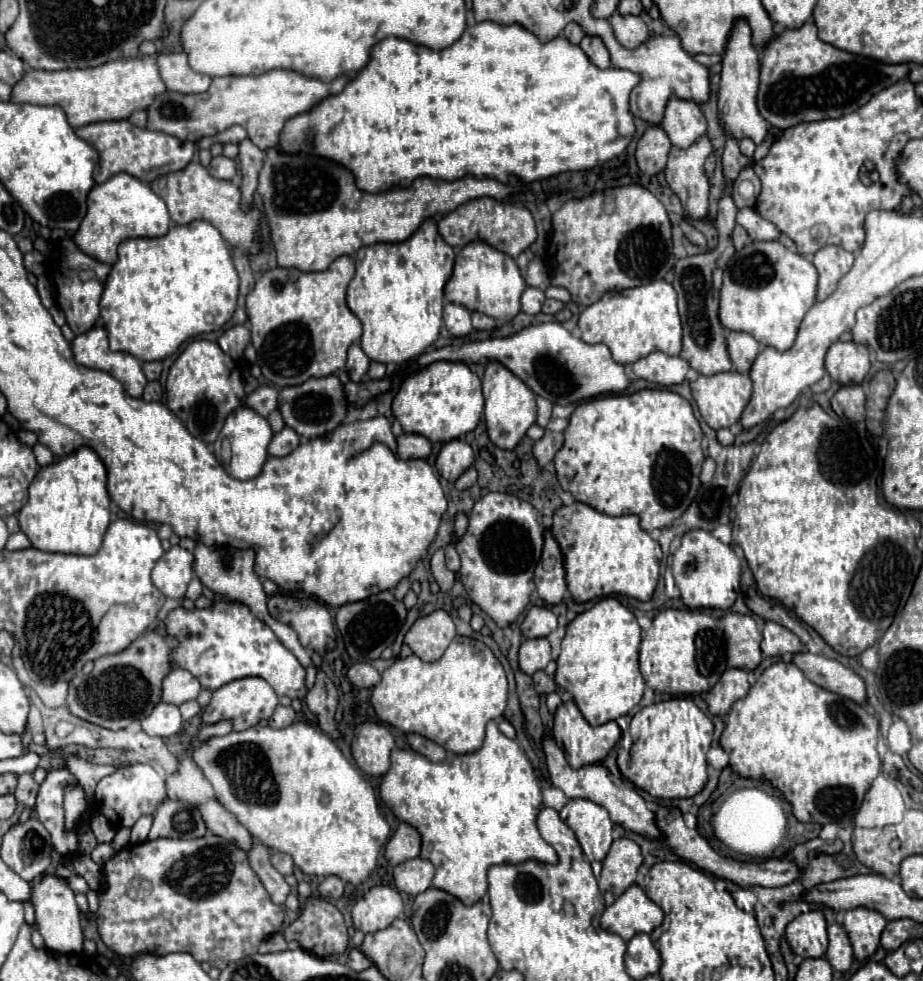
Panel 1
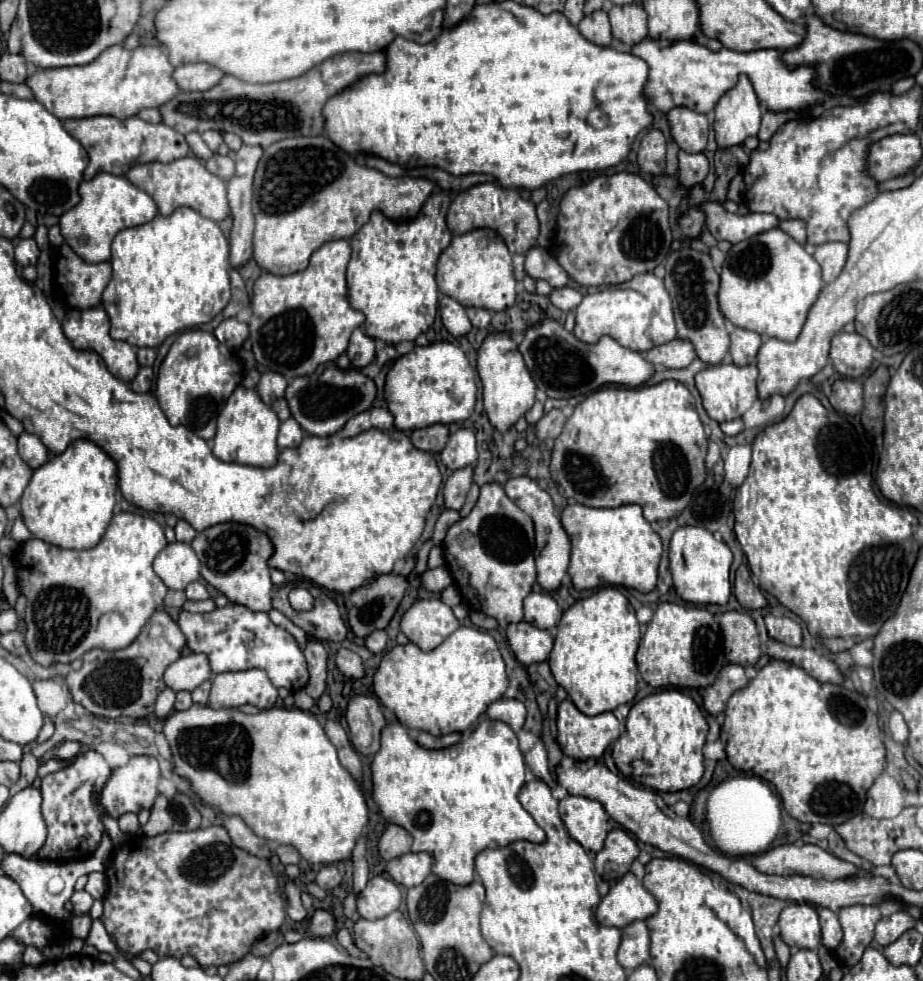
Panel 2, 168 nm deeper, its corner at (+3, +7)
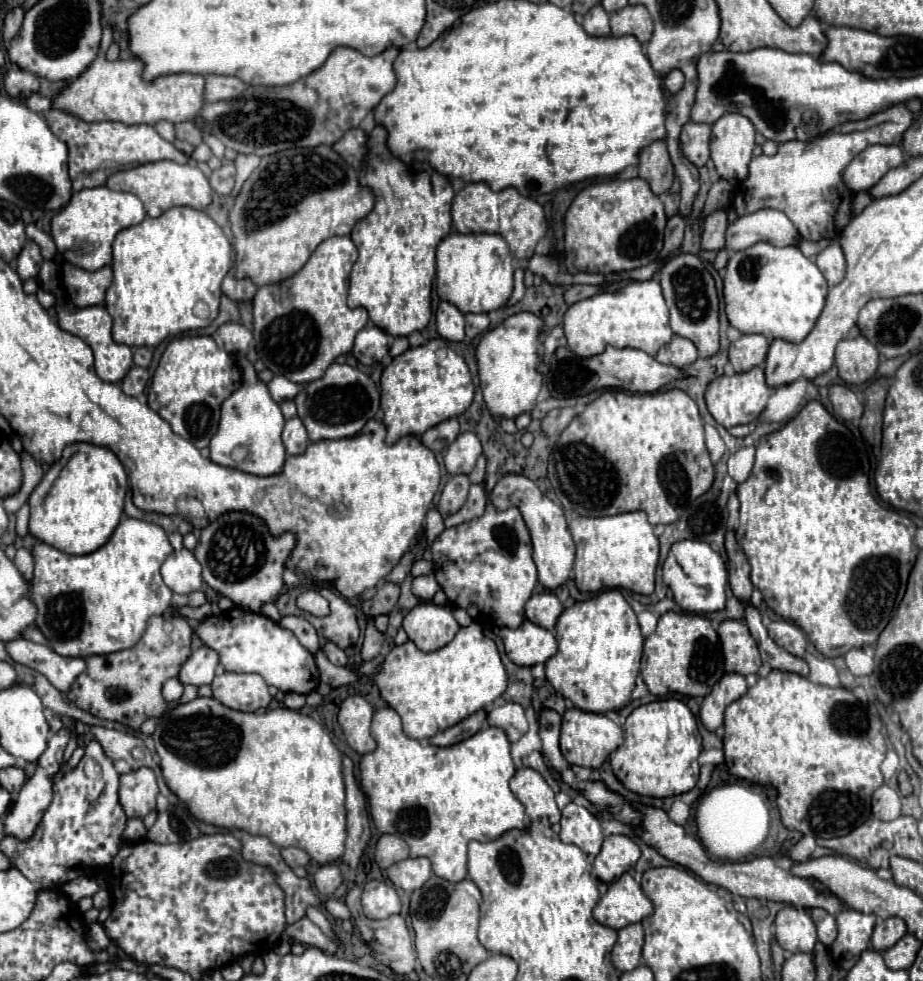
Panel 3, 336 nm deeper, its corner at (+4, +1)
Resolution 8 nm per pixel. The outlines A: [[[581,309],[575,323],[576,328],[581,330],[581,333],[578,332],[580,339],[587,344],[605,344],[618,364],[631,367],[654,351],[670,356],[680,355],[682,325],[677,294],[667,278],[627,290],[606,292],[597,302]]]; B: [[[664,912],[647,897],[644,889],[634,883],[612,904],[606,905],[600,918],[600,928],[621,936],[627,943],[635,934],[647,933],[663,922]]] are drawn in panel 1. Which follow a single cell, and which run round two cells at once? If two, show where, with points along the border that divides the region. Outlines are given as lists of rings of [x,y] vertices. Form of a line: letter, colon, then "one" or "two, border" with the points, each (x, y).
A: one
B: one

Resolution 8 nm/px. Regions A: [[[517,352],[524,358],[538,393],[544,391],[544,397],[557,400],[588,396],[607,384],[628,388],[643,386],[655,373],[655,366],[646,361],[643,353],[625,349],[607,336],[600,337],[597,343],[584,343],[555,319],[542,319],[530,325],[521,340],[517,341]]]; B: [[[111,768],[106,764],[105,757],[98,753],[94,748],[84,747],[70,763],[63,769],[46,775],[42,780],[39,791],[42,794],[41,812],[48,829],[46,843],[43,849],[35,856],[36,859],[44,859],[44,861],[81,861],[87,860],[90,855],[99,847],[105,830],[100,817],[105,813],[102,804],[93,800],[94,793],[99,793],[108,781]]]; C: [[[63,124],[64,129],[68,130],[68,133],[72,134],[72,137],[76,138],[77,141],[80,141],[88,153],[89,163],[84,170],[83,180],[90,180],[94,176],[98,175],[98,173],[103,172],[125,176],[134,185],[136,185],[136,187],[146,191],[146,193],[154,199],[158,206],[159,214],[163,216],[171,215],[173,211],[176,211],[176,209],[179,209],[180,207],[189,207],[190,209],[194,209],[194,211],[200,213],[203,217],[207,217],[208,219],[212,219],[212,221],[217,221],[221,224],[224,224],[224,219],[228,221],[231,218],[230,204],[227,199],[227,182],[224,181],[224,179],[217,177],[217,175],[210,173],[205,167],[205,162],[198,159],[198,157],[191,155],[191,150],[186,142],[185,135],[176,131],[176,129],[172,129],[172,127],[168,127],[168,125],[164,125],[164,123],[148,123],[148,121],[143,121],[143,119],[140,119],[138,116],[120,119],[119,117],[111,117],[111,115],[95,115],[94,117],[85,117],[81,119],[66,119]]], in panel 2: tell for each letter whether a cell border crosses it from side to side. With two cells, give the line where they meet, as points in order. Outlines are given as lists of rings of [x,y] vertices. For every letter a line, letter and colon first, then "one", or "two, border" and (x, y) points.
A: one
B: one
C: two, border (190, 155), (176, 158), (170, 162), (153, 161), (135, 164), (124, 175)

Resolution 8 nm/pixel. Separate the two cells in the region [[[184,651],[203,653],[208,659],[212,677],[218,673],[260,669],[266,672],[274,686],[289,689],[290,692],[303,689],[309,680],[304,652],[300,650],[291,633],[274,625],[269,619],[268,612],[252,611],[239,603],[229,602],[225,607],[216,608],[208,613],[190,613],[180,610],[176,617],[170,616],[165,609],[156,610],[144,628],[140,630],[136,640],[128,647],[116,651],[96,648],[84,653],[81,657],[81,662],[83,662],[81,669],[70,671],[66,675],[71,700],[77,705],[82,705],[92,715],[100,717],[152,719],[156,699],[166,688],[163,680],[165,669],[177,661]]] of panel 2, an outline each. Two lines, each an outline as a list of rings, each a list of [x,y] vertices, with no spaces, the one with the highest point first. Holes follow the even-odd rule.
[[[229,602],[225,607],[208,613],[180,610],[176,620],[186,636],[186,651],[203,653],[208,659],[212,677],[218,673],[260,669],[266,672],[277,688],[293,692],[308,684],[309,674],[304,652],[291,633],[270,621],[268,612],[252,611],[239,603]]]
[[[165,609],[154,612],[136,640],[124,649],[106,651],[92,649],[81,657],[81,669],[70,671],[66,683],[72,702],[82,705],[92,715],[131,719],[152,719],[154,704],[166,685],[163,674],[186,651],[186,636],[177,625],[176,617]]]

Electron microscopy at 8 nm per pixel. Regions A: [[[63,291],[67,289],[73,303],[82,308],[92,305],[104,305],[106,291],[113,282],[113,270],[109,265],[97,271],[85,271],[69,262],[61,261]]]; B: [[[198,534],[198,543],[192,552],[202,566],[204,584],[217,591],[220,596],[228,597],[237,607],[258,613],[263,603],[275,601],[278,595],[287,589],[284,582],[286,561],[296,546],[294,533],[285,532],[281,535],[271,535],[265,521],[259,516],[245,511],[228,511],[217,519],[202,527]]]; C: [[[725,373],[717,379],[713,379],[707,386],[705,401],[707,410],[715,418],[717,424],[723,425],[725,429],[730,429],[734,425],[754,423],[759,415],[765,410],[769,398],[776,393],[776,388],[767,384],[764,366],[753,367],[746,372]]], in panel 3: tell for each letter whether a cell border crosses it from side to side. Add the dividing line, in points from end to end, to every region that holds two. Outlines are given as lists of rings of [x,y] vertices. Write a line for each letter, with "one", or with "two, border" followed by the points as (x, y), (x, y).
A: one
B: one
C: one

